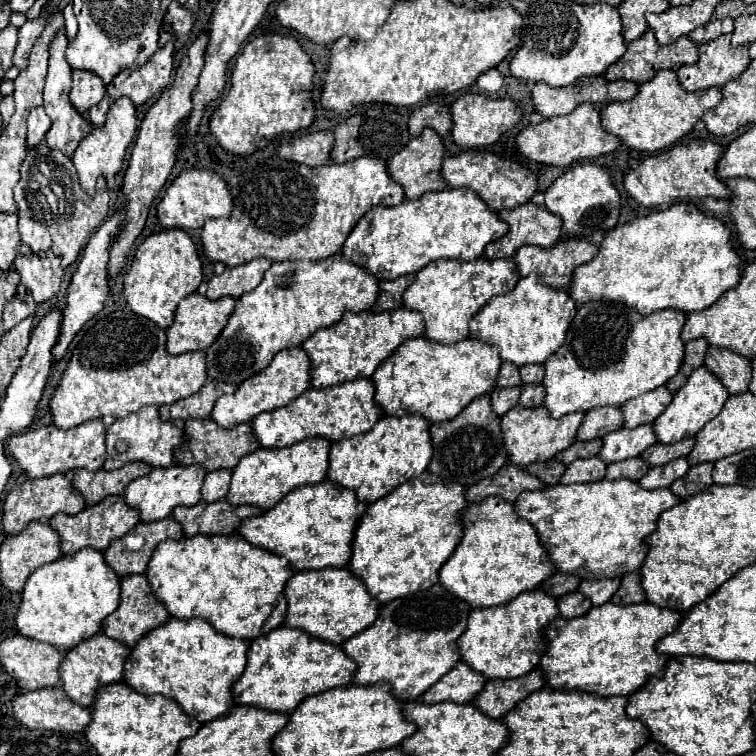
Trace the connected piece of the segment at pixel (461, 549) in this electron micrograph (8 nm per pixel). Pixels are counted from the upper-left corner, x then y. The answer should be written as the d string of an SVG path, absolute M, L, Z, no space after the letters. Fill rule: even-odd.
M488 497L482 503L472 503L464 511L462 525L464 525L464 537L456 547L454 555L442 567L440 583L450 593L456 593L456 597L470 603L472 607L492 607L492 605L508 603L520 593L536 589L540 583L544 583L548 577L556 573L556 565L552 565L546 549L540 545L536 527L526 519L518 517L514 503L508 503L502 497Z

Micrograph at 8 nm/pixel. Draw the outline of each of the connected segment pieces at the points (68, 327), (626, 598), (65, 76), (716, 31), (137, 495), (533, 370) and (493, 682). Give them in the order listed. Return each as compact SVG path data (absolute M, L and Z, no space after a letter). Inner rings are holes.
M118 207L118 211L90 237L82 259L78 263L76 273L72 275L70 287L68 287L68 295L66 295L66 307L62 309L62 323L60 323L60 335L56 345L52 347L52 355L54 355L54 363L58 363L64 355L66 349L70 345L70 341L78 335L78 331L104 307L104 299L108 295L108 255L110 255L110 247L112 241L116 237L116 229L122 223L122 207Z
M634 571L634 573L624 575L616 597L612 597L612 603L630 605L630 603L642 603L642 601L646 601L646 593L640 585L640 573Z
M60 31L52 45L50 45L50 67L48 67L48 77L46 77L46 87L44 87L44 109L48 113L48 117L52 119L52 127L50 131L46 133L46 145L48 149L60 149L66 157L72 157L74 151L76 151L76 145L88 137L88 133L92 131L92 125L80 115L76 113L76 109L70 105L68 101L68 89L70 89L70 75L72 75L72 69L64 57L66 53L66 47L68 47L68 39L66 39L66 33Z
M714 19L714 21L710 21L710 23L706 23L706 25L698 27L698 29L694 29L688 37L694 43L702 45L702 43L708 43L708 41L720 37L720 35L732 33L732 29L734 29L734 21L732 19Z
M174 465L174 467L158 467L152 469L152 473L134 479L126 491L124 491L124 499L130 507L140 509L140 519L150 523L150 521L160 521L172 515L172 509L178 505L196 505L202 499L202 483L204 483L206 471L200 465Z
M524 365L520 369L520 377L522 377L524 385L532 383L532 381L542 383L542 379L544 379L544 365Z
M534 669L516 679L490 679L484 691L476 697L474 705L480 707L484 715L492 719L502 719L504 713L518 705L518 701L526 699L530 693L542 687L546 687L546 679L540 669Z

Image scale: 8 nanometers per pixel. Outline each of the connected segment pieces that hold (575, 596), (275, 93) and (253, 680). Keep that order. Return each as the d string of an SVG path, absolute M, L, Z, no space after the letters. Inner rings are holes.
M574 591L574 593L568 593L564 597L558 599L558 609L560 609L560 615L566 617L566 619L572 619L572 617L580 617L584 613L588 613L588 609L592 607L592 603L588 601L588 597L584 597L580 591Z
M278 33L260 35L250 41L236 59L232 85L210 119L212 135L236 155L264 149L280 135L308 129L314 123L314 65L294 37Z
M278 627L250 643L248 665L242 677L232 685L232 691L240 705L292 713L302 699L310 695L350 685L354 671L356 663L344 653L342 647L328 645L328 641L316 641L316 637L308 637L308 633L300 633L298 629Z

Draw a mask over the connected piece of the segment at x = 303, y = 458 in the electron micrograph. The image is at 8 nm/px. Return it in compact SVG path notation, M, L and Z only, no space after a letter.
M324 437L308 439L302 443L296 443L292 447L284 449L256 449L254 453L248 453L248 457L242 457L240 463L234 469L230 491L226 495L226 501L232 505L256 505L262 509L272 509L278 501L282 501L292 489L300 485L312 485L320 483L328 475L328 449L330 441Z

